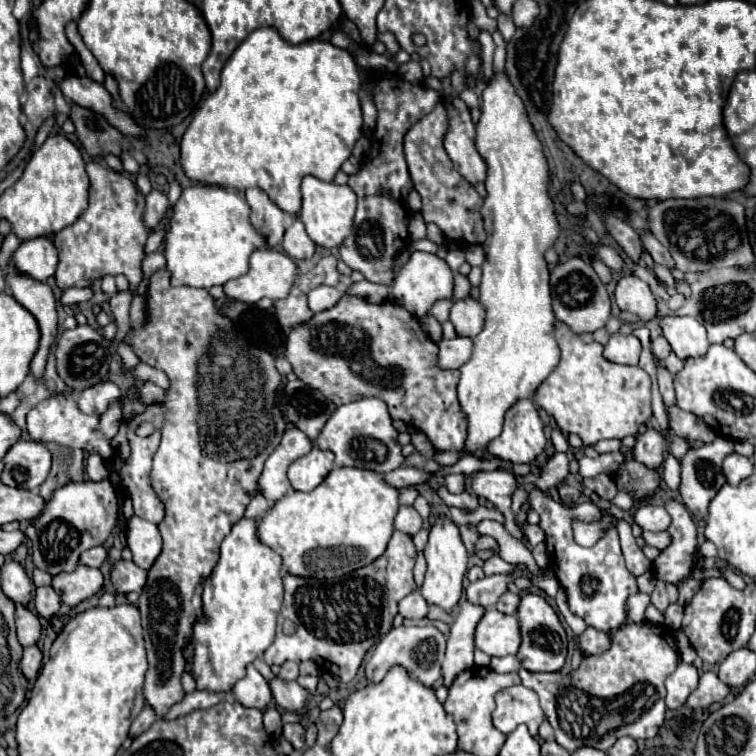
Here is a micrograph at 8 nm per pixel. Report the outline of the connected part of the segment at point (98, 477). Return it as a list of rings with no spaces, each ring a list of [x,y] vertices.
[[[89,455],[86,472],[88,478],[94,482],[100,482],[109,476],[109,471],[103,465],[103,459],[99,455]]]

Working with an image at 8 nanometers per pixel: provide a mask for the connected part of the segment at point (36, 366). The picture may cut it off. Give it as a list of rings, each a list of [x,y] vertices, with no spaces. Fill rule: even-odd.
[[[11,271],[7,277],[7,283],[13,289],[13,297],[37,319],[41,339],[39,339],[39,349],[31,359],[29,373],[35,379],[41,379],[45,373],[45,363],[47,363],[47,353],[51,343],[55,341],[57,335],[57,311],[55,311],[55,297],[53,291],[47,283],[39,283],[31,277],[25,277],[17,271]]]

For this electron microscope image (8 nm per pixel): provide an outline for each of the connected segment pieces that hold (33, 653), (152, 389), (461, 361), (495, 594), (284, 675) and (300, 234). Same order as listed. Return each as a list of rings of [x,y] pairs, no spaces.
[[[37,645],[25,647],[23,651],[23,659],[21,659],[21,671],[27,679],[35,679],[41,667],[41,651]]]
[[[145,381],[143,387],[141,387],[141,399],[145,405],[151,405],[151,403],[161,403],[165,399],[165,391],[161,387],[157,387],[155,383],[151,381]]]
[[[455,337],[451,341],[439,343],[439,361],[441,369],[459,369],[471,359],[473,341],[469,337]]]
[[[491,575],[491,577],[483,577],[481,581],[471,583],[465,589],[467,601],[479,607],[493,607],[497,603],[497,599],[507,591],[507,583],[513,581],[515,577],[511,575]]]
[[[285,661],[283,665],[281,665],[281,671],[279,671],[279,679],[283,679],[283,681],[293,681],[293,679],[297,679],[297,675],[299,675],[299,669],[297,669],[297,663],[295,661]]]
[[[295,219],[293,225],[285,231],[281,245],[283,245],[283,251],[295,261],[311,259],[315,253],[315,243],[309,239],[309,235],[305,233],[305,227],[299,219]]]

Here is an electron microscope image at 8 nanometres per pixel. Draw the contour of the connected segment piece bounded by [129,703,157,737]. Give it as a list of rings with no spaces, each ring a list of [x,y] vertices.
[[[145,703],[145,707],[141,709],[141,713],[135,717],[135,721],[133,721],[131,729],[129,729],[129,735],[131,737],[137,737],[139,733],[147,731],[155,719],[157,719],[157,713],[153,711],[153,707],[149,703]]]

